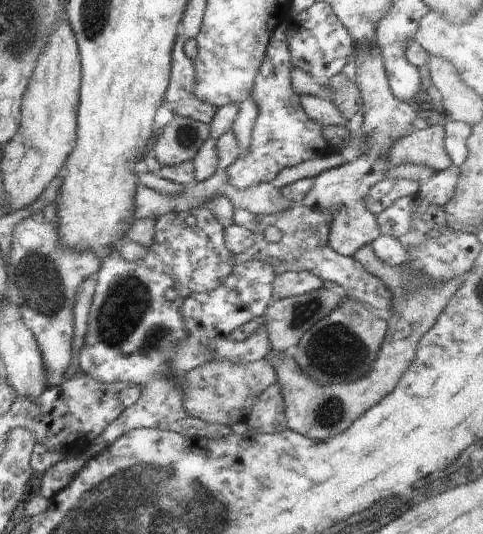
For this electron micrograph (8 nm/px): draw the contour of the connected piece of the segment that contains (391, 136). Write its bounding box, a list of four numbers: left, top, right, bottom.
[302,43,422,257]

